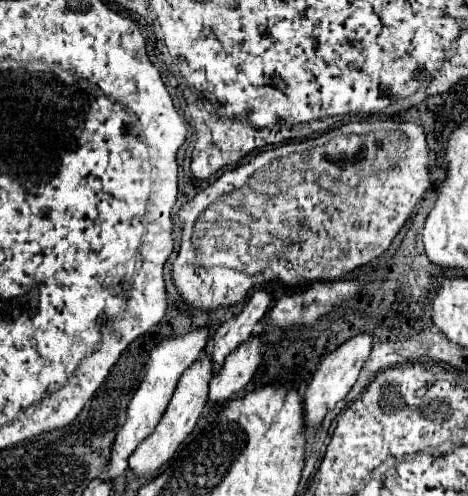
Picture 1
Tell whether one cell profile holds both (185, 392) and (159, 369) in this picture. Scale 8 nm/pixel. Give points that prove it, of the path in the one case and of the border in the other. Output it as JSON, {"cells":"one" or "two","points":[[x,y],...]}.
{"cells":"two","points":[[133,452],[145,438],[148,438],[155,431],[157,424],[161,421],[173,397],[173,392],[183,372],[189,366],[192,366],[203,354]]}

